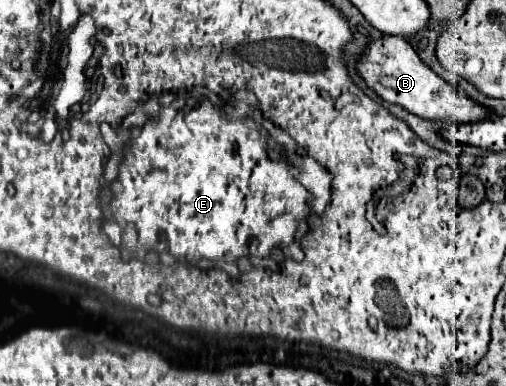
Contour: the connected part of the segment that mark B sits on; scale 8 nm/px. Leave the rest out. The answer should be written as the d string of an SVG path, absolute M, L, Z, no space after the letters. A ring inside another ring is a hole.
M384 35L374 39L366 45L364 53L356 65L358 75L366 81L366 85L378 93L384 101L404 107L406 111L424 117L424 119L438 119L446 125L450 123L468 123L468 121L482 121L488 117L488 109L472 101L460 87L448 85L442 77L438 77L428 65L416 57L416 51L408 45L404 37Z

